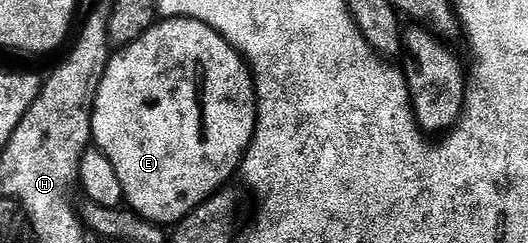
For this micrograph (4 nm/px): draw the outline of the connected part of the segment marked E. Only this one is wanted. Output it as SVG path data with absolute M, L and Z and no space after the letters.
M186 16L165 18L146 30L135 42L124 45L110 55L109 65L101 79L91 115L92 143L98 152L102 152L109 159L111 166L115 166L115 175L119 177L119 183L123 186L124 203L142 220L150 220L158 226L172 226L187 214L191 214L191 210L199 207L207 197L226 187L230 183L229 179L240 169L245 152L257 129L257 85L253 83L253 73L245 63L245 57L239 55L211 26Z

